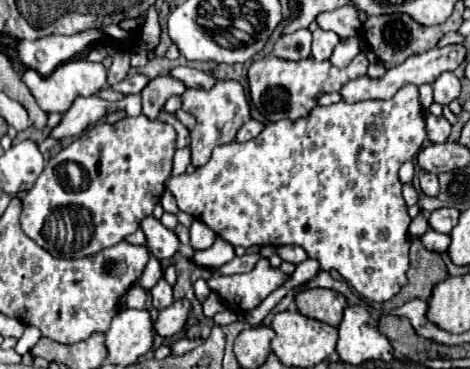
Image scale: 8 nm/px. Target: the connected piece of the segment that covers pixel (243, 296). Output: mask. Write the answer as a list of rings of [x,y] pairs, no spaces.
[[[259,259],[249,273],[239,275],[213,275],[207,283],[213,293],[235,313],[245,313],[255,309],[269,293],[279,289],[289,275],[281,269],[271,267],[269,259]]]

